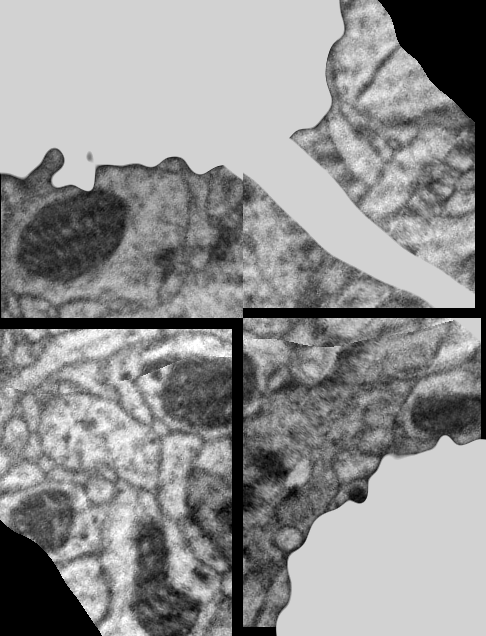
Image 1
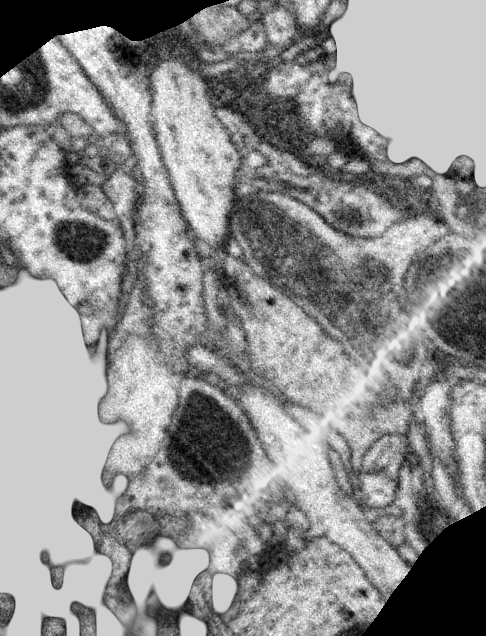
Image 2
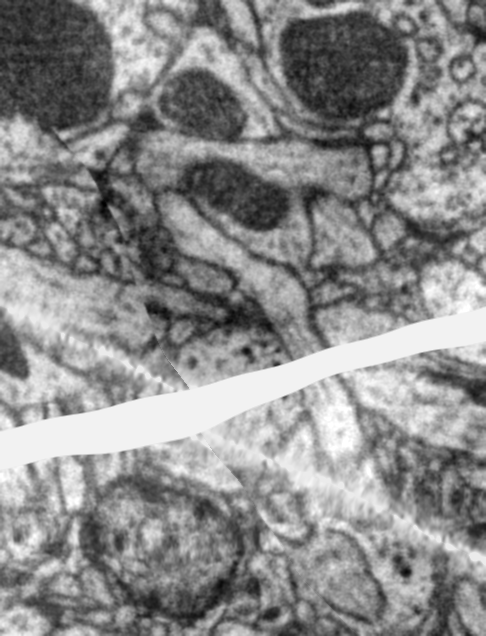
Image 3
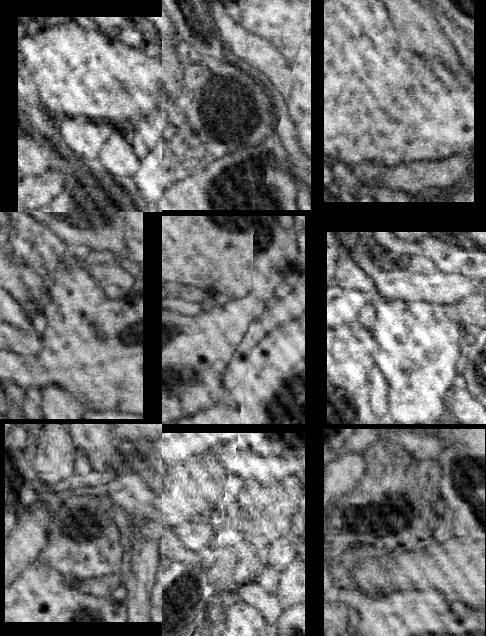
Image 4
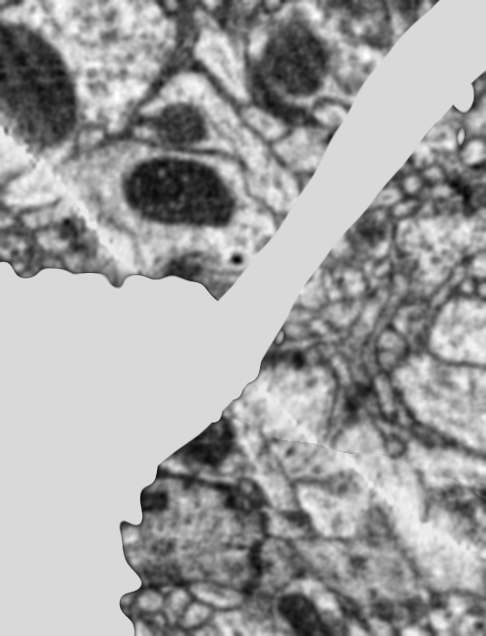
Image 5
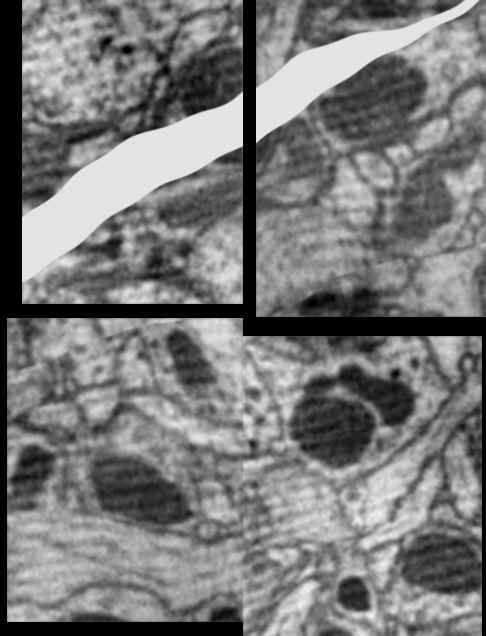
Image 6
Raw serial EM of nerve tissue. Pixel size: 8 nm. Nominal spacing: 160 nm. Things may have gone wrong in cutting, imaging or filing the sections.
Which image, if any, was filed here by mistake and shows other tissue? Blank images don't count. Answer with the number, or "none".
none

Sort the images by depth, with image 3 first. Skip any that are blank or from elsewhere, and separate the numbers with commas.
3, 5, 1, 4, 6, 2

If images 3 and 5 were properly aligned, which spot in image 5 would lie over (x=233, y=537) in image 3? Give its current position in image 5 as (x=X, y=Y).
(x=249, y=517)

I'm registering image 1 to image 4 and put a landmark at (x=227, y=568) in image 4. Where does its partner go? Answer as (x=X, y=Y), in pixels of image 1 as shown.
(x=368, y=423)

